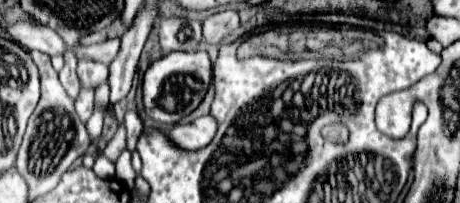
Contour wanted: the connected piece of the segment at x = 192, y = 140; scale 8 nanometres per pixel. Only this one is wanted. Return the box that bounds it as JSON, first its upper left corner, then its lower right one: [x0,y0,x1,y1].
[166,115,216,151]

